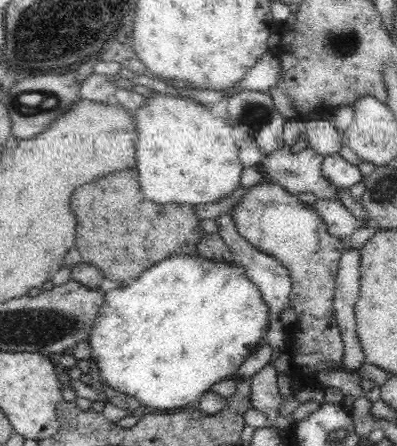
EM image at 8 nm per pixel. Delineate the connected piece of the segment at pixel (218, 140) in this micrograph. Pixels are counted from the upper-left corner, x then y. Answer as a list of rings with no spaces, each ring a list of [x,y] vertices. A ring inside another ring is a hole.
[[[158,92],[135,112],[138,139],[136,139],[136,159],[138,175],[144,197],[154,203],[174,203],[178,205],[206,205],[220,202],[232,195],[240,184],[240,174],[244,167],[240,160],[239,147],[232,137],[233,127],[214,115],[201,103],[184,97],[175,97]]]

